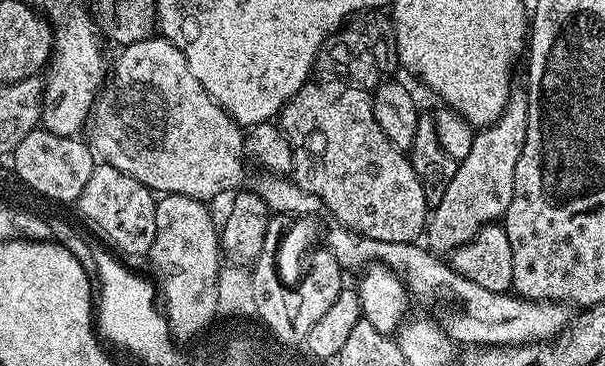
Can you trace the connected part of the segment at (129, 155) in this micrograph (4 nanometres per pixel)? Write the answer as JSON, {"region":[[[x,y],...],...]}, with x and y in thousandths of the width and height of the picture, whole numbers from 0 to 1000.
{"region":[[[255,101],[236,112],[223,112],[215,128],[200,128],[197,145],[200,145],[200,153],[195,156],[193,175],[188,183],[185,175],[183,202],[175,213],[174,235],[162,254],[160,273],[154,279],[154,306],[147,311],[144,388],[155,426],[165,443],[180,445],[190,462],[223,484],[223,495],[230,495],[238,511],[245,511],[255,527],[312,533],[319,544],[347,549],[345,544],[369,530],[370,522],[380,519],[379,525],[383,525],[387,516],[397,514],[400,508],[398,475],[405,467],[405,445],[398,432],[405,437],[408,423],[407,372],[402,366],[395,339],[379,317],[379,306],[369,301],[352,273],[342,254],[342,243],[336,243],[336,232],[329,232],[329,221],[322,221],[322,199],[316,199],[316,189],[309,178],[299,137],[288,117],[276,115],[271,101]]]}

